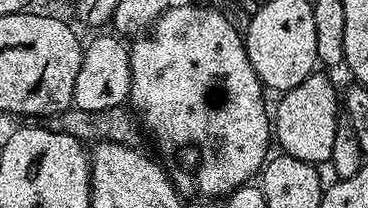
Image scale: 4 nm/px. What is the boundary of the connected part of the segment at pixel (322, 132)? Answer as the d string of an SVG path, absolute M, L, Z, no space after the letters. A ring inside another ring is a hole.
M314 72L295 88L284 91L275 106L275 117L271 126L275 131L275 142L284 153L314 164L328 163L331 148L335 145L335 132L339 121L339 90L325 72Z

